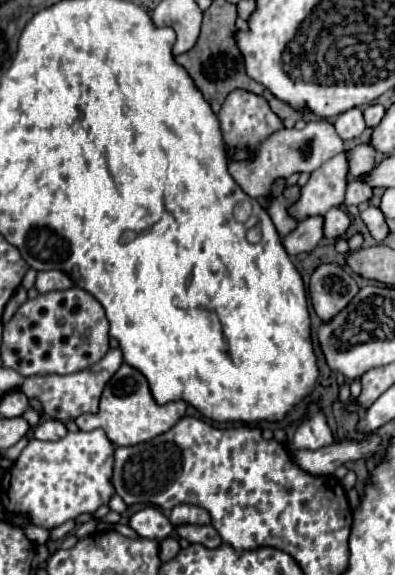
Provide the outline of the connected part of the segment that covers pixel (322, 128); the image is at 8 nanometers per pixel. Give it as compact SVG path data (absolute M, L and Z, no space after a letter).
M317 120L309 122L303 130L283 128L275 132L259 146L253 160L235 162L229 156L229 172L251 198L265 198L267 194L271 194L271 186L277 178L289 178L293 172L315 172L323 162L327 162L329 158L343 150L345 144L337 136L333 124L329 120Z

